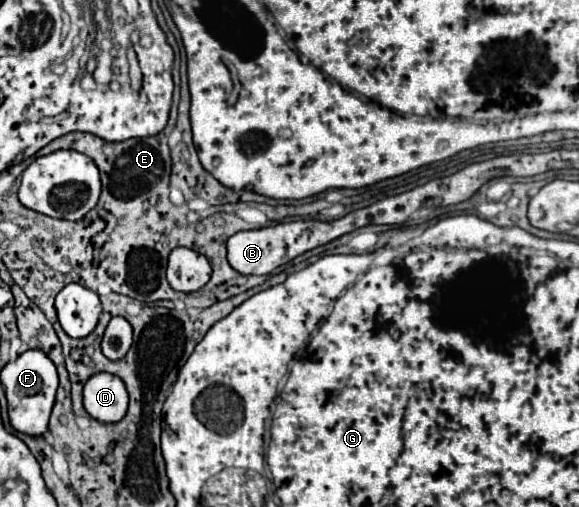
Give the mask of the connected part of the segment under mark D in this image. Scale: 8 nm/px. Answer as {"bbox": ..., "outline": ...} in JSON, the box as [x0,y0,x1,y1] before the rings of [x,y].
{"bbox":[84,372,128,422],"outline":[[[108,372],[94,374],[84,384],[84,408],[98,422],[120,422],[128,410],[128,392],[124,382]]]}

